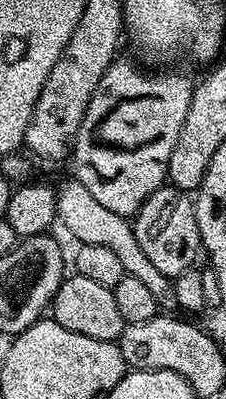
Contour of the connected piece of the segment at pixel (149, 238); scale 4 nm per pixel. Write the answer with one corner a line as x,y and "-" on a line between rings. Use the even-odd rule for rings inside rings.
162,186
154,190
131,220
133,233
143,254
158,268
159,274
175,278
190,271
202,251
194,201
180,188

